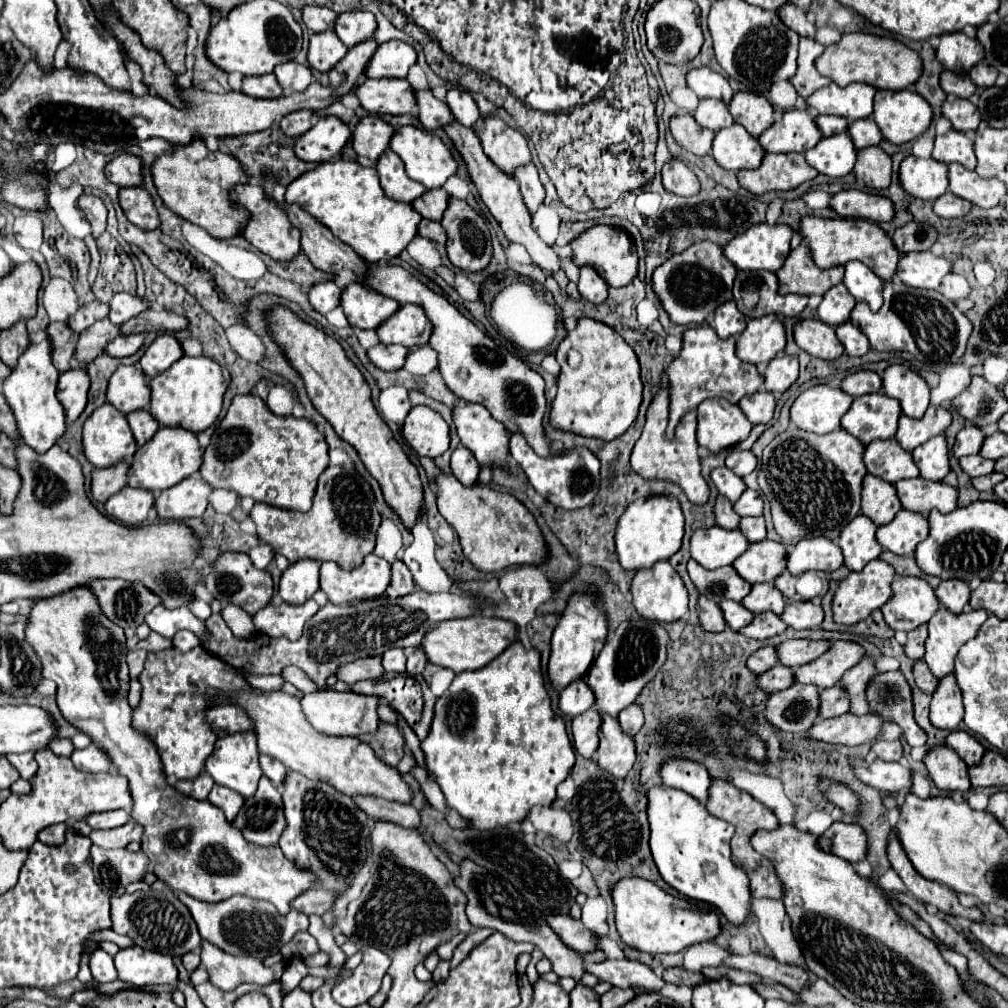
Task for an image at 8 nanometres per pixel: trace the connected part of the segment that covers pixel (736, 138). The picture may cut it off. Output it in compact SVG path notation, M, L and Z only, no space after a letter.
M733 124L725 130L719 130L713 140L711 156L725 170L743 170L757 168L761 164L765 150L759 140L753 138L743 126Z

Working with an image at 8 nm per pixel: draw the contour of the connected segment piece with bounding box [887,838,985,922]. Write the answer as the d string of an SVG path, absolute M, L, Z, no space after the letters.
M897 838L887 846L887 854L889 854L891 866L895 868L895 872L901 876L903 884L907 886L907 890L917 900L921 900L923 904L933 904L939 912L949 914L949 916L963 916L971 922L983 922L985 920L983 912L979 908L963 908L953 890L949 890L947 886L943 886L939 882L931 882L931 880L923 878L913 868L913 864L909 864L909 858L905 856Z

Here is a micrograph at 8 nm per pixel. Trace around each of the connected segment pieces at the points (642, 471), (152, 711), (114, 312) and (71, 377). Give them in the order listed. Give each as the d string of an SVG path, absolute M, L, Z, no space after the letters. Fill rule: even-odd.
M663 386L647 410L647 422L643 426L643 434L635 442L635 448L631 452L631 466L639 476L643 476L647 480L669 480L669 482L677 484L693 504L705 504L709 500L711 492L709 492L705 478L701 476L699 444L695 438L695 426L697 426L695 412L691 410L681 418L673 440L669 440L665 436L667 416L669 416L669 394L667 394L667 386Z
M195 646L189 652L181 652L177 648L151 652L139 682L143 686L143 696L139 706L133 710L133 728L149 736L149 740L157 746L165 776L175 776L177 780L195 780L217 740L203 718L203 712L209 706L205 702L205 688L213 686L229 692L235 688L249 690L249 684L235 676L229 664L207 652L203 646ZM191 684L197 686L195 692Z
M119 292L113 296L113 300L109 302L109 318L113 320L113 324L125 324L125 320L131 320L135 316L139 316L141 312L145 312L147 300L141 296L133 296L127 292Z
M67 370L59 376L57 398L65 408L67 422L73 422L79 418L79 414L87 404L87 392L89 392L87 370Z

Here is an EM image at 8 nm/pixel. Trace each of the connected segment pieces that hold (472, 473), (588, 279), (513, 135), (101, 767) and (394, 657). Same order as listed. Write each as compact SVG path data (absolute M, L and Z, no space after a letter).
M459 446L453 454L451 454L451 470L453 470L453 476L463 484L463 486L473 486L477 484L477 478L479 478L479 464L475 460L475 456Z
M583 266L581 268L581 278L577 282L579 292L585 300L589 300L591 304L603 304L607 300L607 282L591 268L591 266Z
M485 118L485 128L479 134L483 152L501 168L501 172L513 176L513 168L521 164L531 164L531 150L525 136L513 130L499 118Z
M95 744L85 750L75 750L71 754L71 760L81 772L109 772L111 768L111 760L105 756L105 750L97 748Z
M389 650L383 654L383 668L389 674L405 674L405 652L403 650Z

